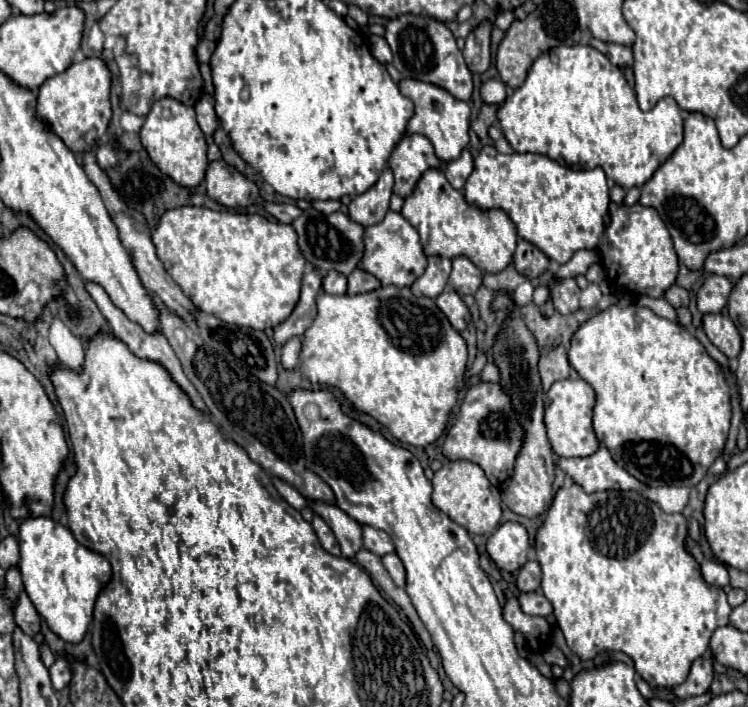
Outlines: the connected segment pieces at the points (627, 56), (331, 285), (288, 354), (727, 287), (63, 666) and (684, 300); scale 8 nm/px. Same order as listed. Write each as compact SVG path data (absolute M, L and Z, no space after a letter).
M590 39L588 41L594 49L602 51L614 65L622 67L622 65L632 65L632 49L626 45L616 45L616 43L604 43L600 39Z
M326 273L324 281L322 281L322 289L326 293L332 293L332 295L346 293L346 275L342 275L342 273Z
M292 337L284 347L282 347L282 357L280 357L280 363L286 371L292 371L298 367L298 353L300 353L300 341L302 337Z
M706 275L706 281L696 293L696 303L700 313L720 313L726 305L728 293L732 291L732 281L720 275Z
M58 657L54 661L54 665L50 667L50 681L52 681L52 689L54 691L60 691L64 689L68 683L70 683L70 667L68 667L68 661L64 657Z
M672 285L668 291L666 291L666 295L664 295L664 299L672 305L672 307L688 307L688 291L684 289L684 287L680 287L680 285Z

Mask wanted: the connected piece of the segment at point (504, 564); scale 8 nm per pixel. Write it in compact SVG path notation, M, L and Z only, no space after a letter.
M504 523L490 535L486 551L490 559L504 571L518 571L528 559L528 533L520 523Z

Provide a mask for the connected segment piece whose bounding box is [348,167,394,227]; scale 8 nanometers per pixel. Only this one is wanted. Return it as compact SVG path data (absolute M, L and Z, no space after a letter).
M384 167L380 179L366 193L362 193L350 201L350 205L348 205L350 219L364 227L380 223L390 209L392 187L394 187L394 175L392 175L390 167Z

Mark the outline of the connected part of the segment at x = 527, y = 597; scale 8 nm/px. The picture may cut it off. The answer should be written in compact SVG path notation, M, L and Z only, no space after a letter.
M532 591L532 593L520 593L518 603L526 615L540 615L546 617L552 613L550 601L542 595L542 591Z

